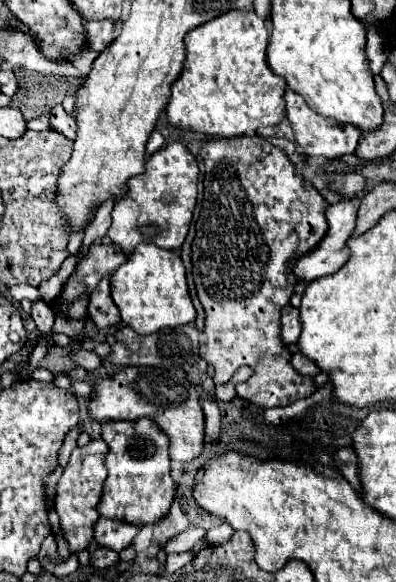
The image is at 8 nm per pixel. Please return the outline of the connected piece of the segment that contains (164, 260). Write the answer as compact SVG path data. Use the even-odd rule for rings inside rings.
M139 245L111 275L111 297L119 307L121 319L139 335L155 333L163 327L179 327L195 321L195 307L189 297L185 267L177 251L165 251L155 245Z

